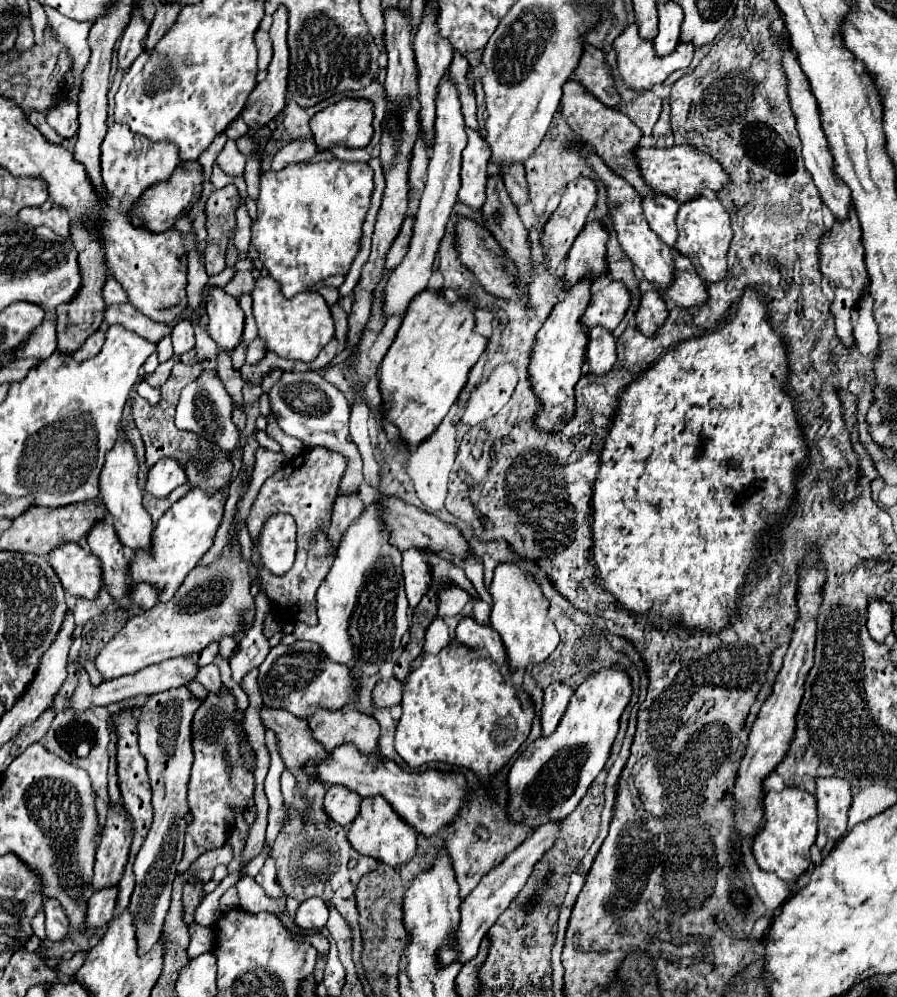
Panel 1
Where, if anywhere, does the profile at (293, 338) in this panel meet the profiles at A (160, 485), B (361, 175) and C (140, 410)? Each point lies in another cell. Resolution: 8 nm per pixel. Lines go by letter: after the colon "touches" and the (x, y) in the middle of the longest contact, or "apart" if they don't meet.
A: apart
B: touches (281, 289)
C: apart

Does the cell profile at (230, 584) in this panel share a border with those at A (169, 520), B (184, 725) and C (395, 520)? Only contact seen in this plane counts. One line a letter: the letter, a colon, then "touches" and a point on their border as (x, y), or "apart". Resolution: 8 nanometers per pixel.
A: touches (180, 585)
B: apart
C: apart

